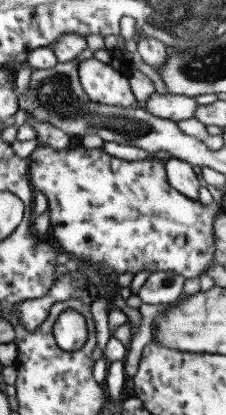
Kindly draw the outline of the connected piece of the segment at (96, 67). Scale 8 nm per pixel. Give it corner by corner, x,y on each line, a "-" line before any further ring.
94,57
80,62
77,70
82,89
91,101
120,107
136,106
136,97
125,72

